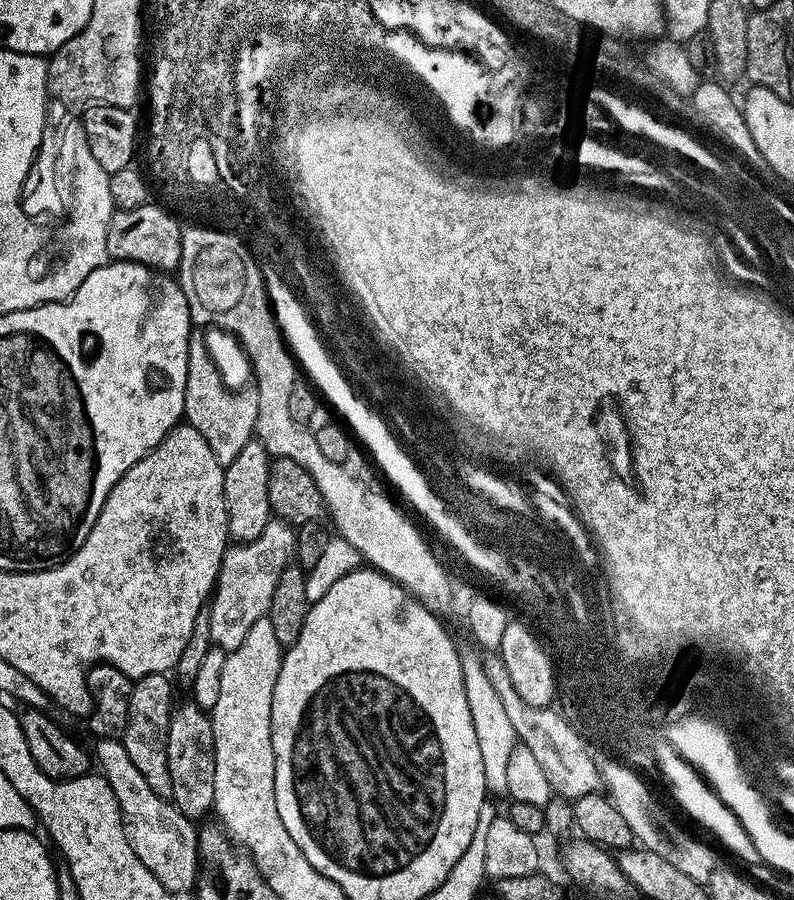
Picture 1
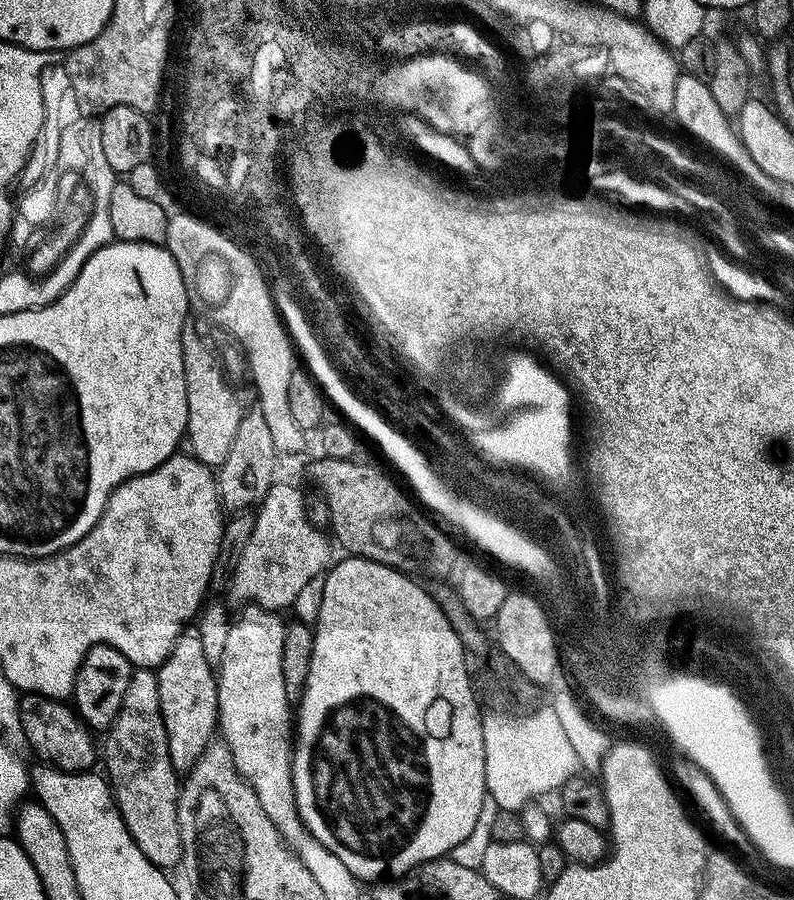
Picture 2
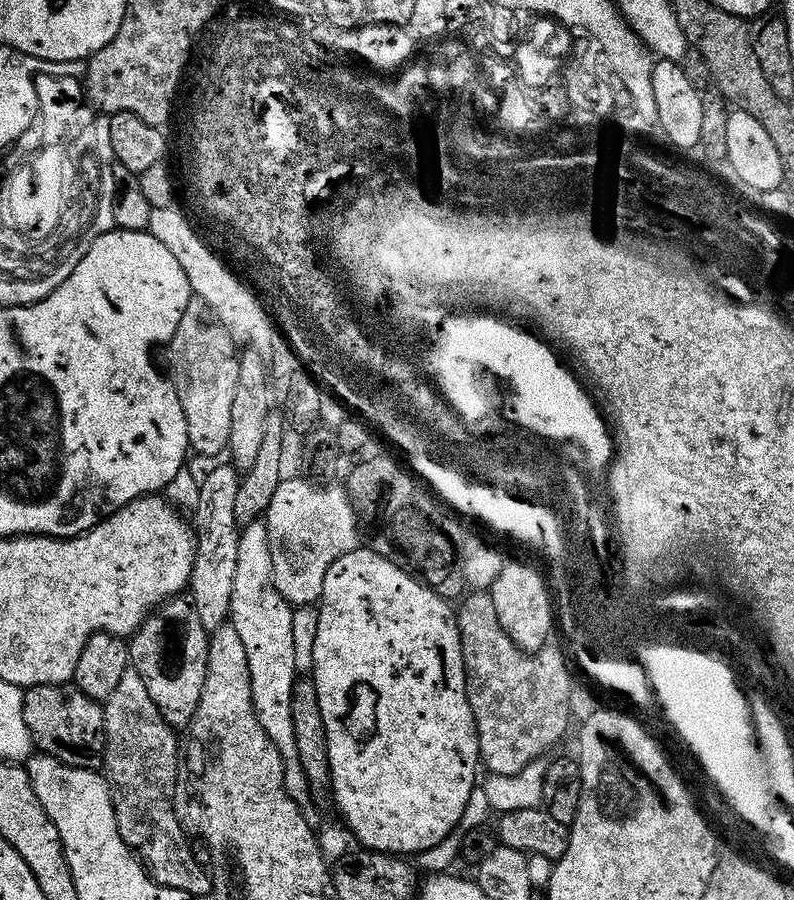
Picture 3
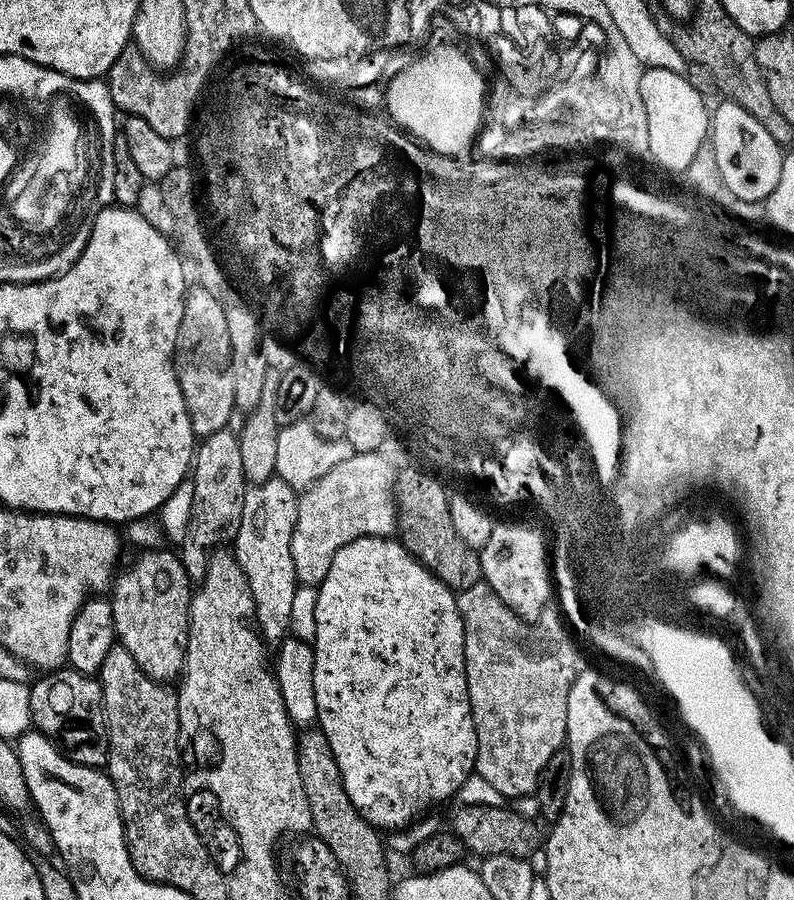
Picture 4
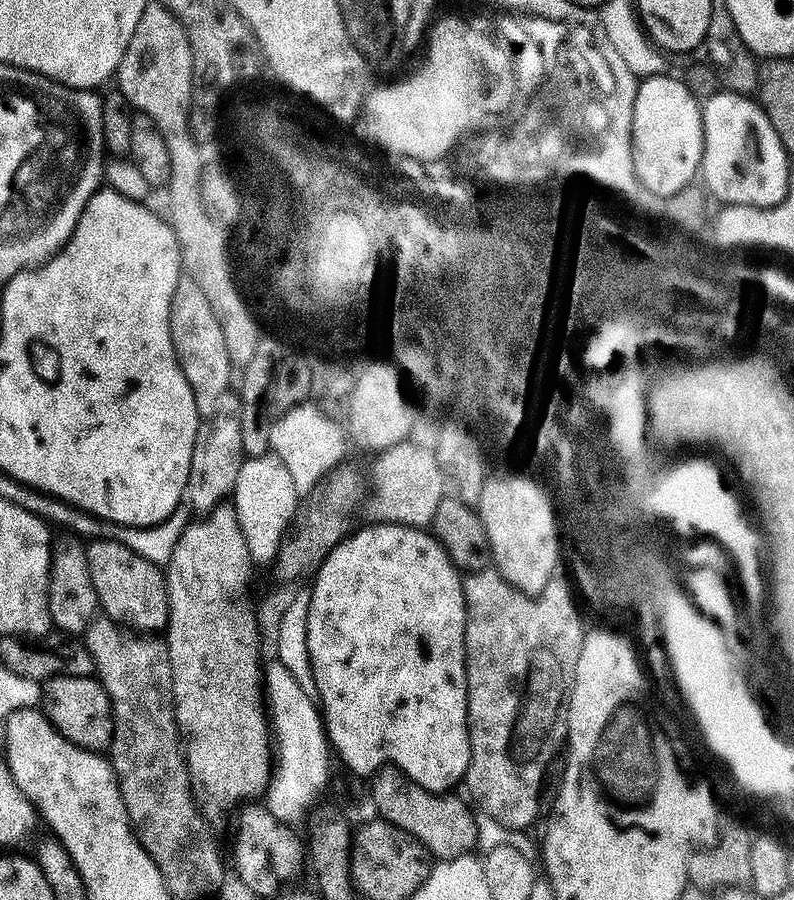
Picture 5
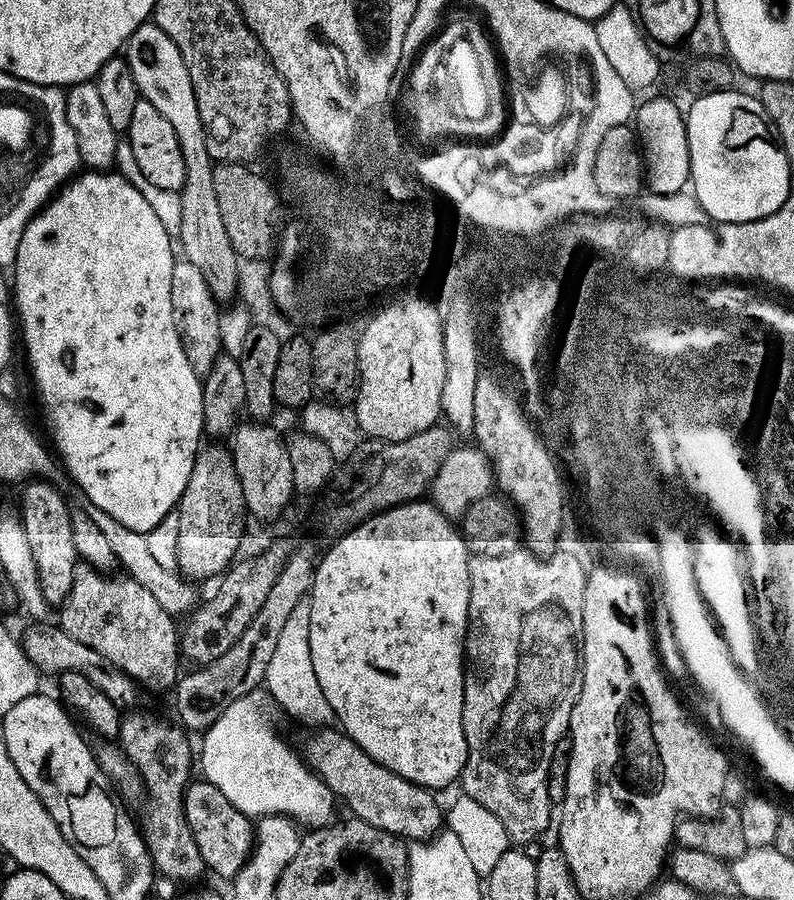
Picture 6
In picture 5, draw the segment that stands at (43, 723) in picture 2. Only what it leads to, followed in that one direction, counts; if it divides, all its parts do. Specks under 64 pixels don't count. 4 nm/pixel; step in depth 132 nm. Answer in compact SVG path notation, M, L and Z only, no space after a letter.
M95 675L55 676L43 681L42 711L45 718L56 727L58 734L62 734L62 738L74 742L87 752L100 754L111 749L114 734L112 703Z

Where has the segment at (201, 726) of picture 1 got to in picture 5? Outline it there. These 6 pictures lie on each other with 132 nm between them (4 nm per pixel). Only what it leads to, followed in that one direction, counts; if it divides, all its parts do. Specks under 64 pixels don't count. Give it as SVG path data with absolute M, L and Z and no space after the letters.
M89 539L88 561L90 578L94 578L94 590L98 594L99 611L116 624L123 624L125 629L136 634L156 634L168 627L168 581L161 565L139 556L134 550L118 541L106 539Z

